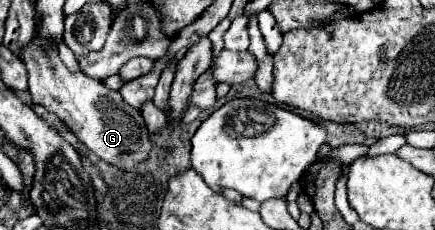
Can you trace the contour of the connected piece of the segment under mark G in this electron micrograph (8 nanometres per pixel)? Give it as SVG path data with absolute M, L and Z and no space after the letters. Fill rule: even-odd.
M37 30L33 34L33 48L21 52L21 60L29 72L29 92L33 104L45 106L49 112L57 114L61 122L101 160L129 170L143 162L151 150L149 134L141 112L123 102L117 90L109 90L101 80L93 80L83 72L69 72L67 66L57 56L45 56L41 44L37 44Z

